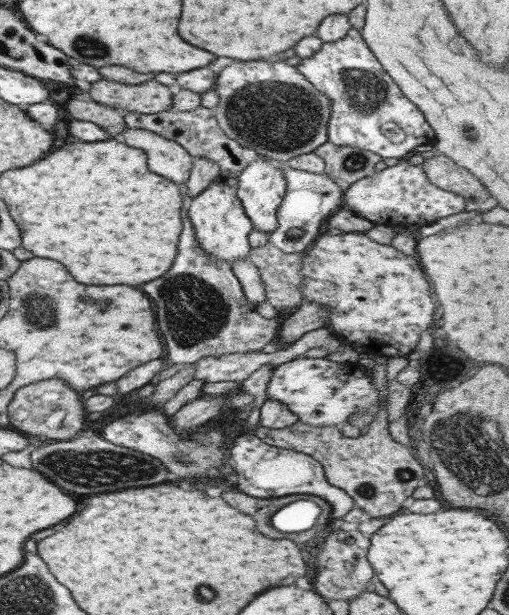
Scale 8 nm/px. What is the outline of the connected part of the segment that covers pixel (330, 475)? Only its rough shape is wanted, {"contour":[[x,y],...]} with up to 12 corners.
{"contour":[[383,412],[366,433],[298,421],[257,426],[270,446],[316,458],[368,518],[425,482]]}

